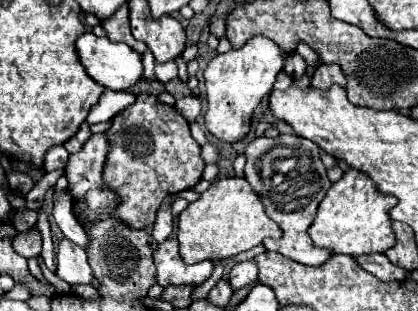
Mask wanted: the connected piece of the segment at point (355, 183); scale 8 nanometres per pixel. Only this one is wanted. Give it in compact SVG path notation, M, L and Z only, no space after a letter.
M348 169L344 171L342 179L332 183L326 197L322 199L316 219L308 229L314 245L320 249L328 249L332 253L346 253L352 257L368 255L368 253L386 253L396 245L392 233L392 221L388 211L396 205L396 197L380 195L376 185L366 179L362 171Z

